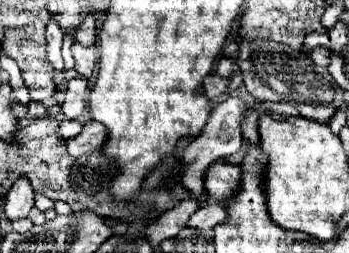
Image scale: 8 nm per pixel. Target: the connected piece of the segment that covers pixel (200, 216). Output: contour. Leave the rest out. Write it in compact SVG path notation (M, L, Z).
M208 203L208 207L202 207L198 209L190 219L188 219L188 225L190 227L198 227L202 231L210 231L214 229L216 225L220 223L226 223L228 221L228 211L224 205L220 203Z

